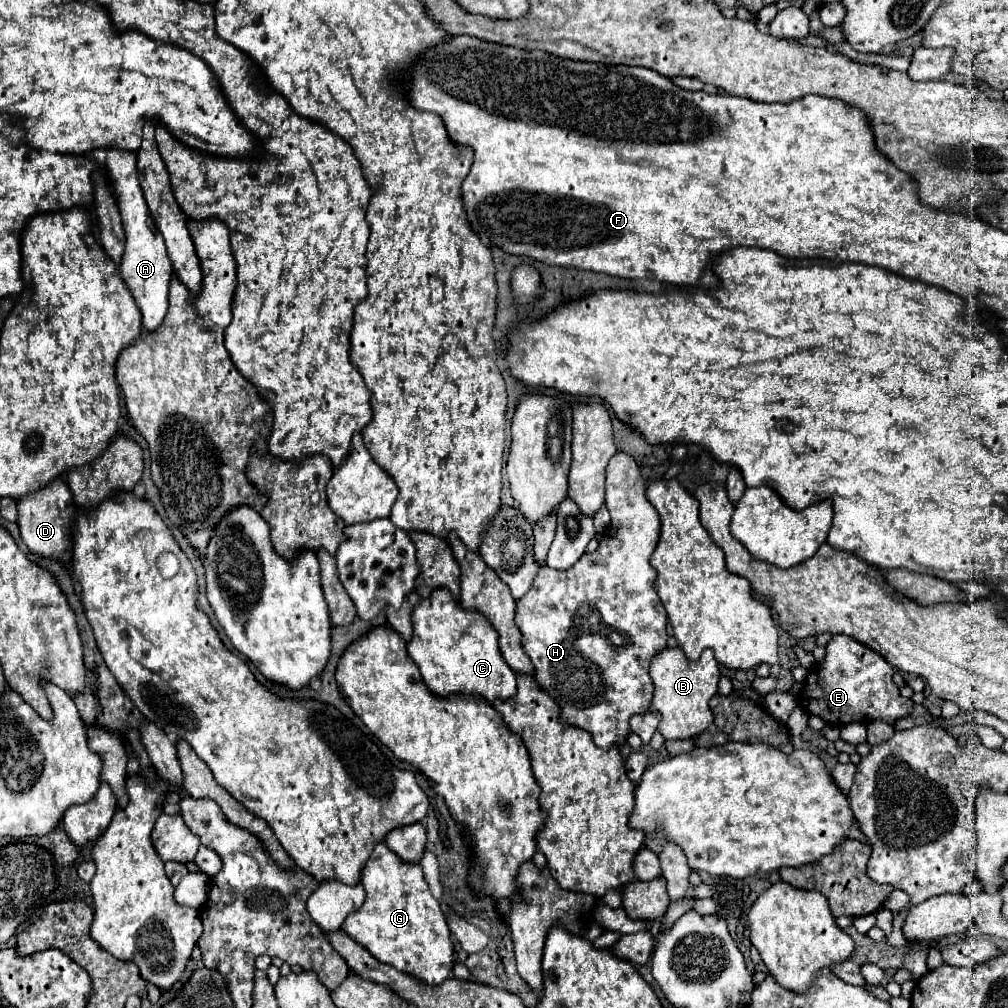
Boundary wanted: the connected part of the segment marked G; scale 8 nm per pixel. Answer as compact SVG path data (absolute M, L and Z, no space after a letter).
M378 842L364 866L362 886L366 900L360 910L348 914L342 930L356 942L362 942L374 958L418 978L422 984L438 986L450 978L454 968L454 942L440 902L430 894L420 864L398 860L384 842Z

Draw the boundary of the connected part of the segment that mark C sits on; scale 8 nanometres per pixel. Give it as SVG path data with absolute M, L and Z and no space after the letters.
M444 588L422 600L414 614L414 636L408 644L408 654L418 664L428 690L436 696L478 694L488 704L508 700L516 694L516 674L506 666L498 650L498 634L482 614L462 610L452 594Z

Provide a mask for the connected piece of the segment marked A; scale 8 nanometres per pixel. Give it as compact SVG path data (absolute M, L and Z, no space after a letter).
M106 150L106 170L114 188L114 194L118 198L122 224L126 230L126 250L120 264L120 274L134 294L140 310L142 310L142 324L146 332L156 330L166 312L168 312L168 286L172 280L172 264L166 254L164 238L160 236L160 230L154 226L154 220L150 218L150 210L146 206L146 200L142 198L142 190L138 186L136 176L136 154L128 150Z

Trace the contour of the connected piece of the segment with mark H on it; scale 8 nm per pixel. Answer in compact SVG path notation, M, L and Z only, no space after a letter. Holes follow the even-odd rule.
M624 452L614 454L612 460L610 460L610 464L608 464L608 468L606 468L606 506L610 510L612 522L610 522L610 530L602 538L598 550L594 554L584 554L570 570L554 570L550 566L542 566L538 570L538 576L534 578L530 590L522 596L522 600L518 602L518 608L516 608L516 626L522 632L522 648L524 648L524 652L528 654L528 658L532 660L532 664L536 668L534 678L536 678L538 686L558 704L558 708L560 708L560 714L558 714L560 722L564 722L568 726L576 726L576 728L588 730L592 734L596 746L598 748L604 748L604 750L608 750L612 746L626 744L626 738L632 734L632 730L630 730L630 718L634 714L646 714L648 712L650 702L652 702L652 696L654 696L654 684L652 684L652 678L648 674L650 662L652 662L652 658L658 652L662 652L666 648L666 640L668 640L668 634L666 634L666 620L668 618L666 618L664 606L662 606L662 602L660 602L660 598L658 598L658 594L654 590L656 570L650 566L650 556L652 556L652 552L656 548L656 542L658 542L658 536L660 536L660 516L658 516L656 508L646 498L646 478L642 476L636 460L632 456L628 456L628 454L624 454ZM592 616L598 616L598 624L602 626L600 632L594 630L592 620L590 620ZM608 630L616 632L618 638L612 638L610 634L606 634Z

